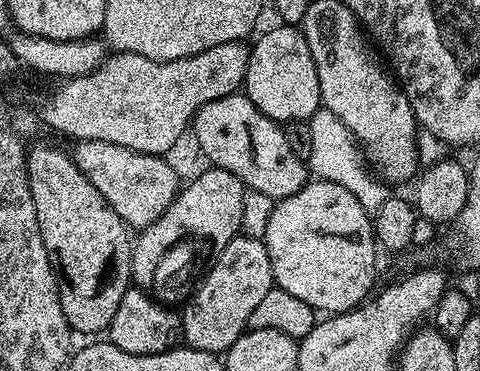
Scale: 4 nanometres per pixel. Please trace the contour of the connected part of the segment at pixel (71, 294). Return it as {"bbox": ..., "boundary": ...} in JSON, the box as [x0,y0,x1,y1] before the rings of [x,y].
{"bbox":[26,144,133,336],"boundary":[[[35,144],[26,149],[27,154],[27,177],[29,178],[29,190],[33,194],[33,206],[37,210],[37,226],[41,230],[41,242],[45,246],[45,254],[51,263],[51,269],[55,275],[55,281],[59,287],[59,297],[61,298],[61,310],[65,314],[67,324],[71,328],[72,333],[79,334],[84,332],[85,335],[91,336],[94,332],[106,333],[113,322],[113,314],[117,314],[117,305],[121,303],[121,298],[125,298],[127,289],[132,287],[131,283],[131,246],[133,243],[132,233],[129,231],[127,223],[109,206],[109,202],[105,202],[105,198],[101,198],[101,194],[97,190],[97,186],[93,186],[93,182],[89,182],[89,178],[85,178],[85,174],[81,174],[81,170],[73,162],[70,151],[62,152],[59,148],[54,148],[51,144]]]}

